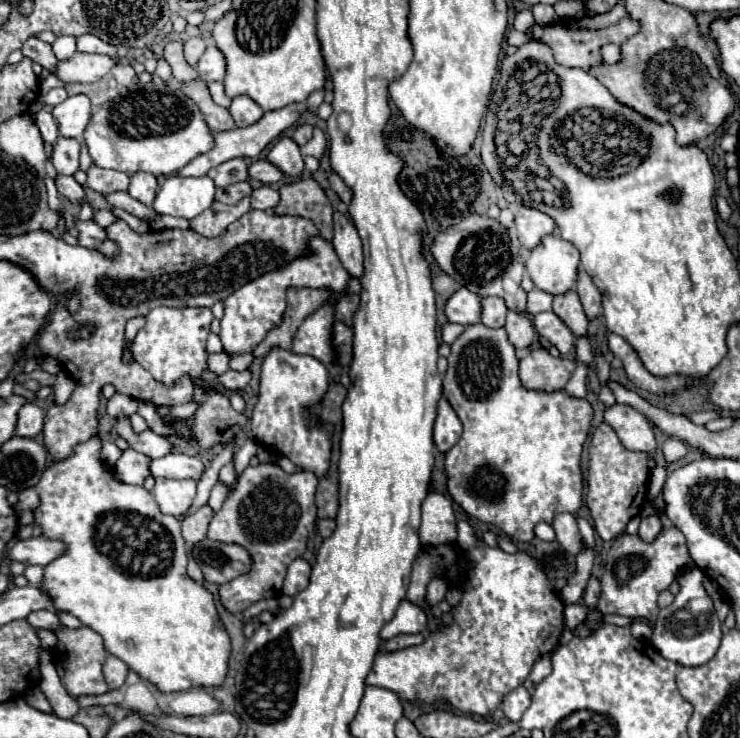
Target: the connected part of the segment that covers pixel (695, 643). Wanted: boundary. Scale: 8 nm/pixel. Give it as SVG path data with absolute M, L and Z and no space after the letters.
M698 567L686 569L678 577L680 593L676 595L672 605L668 605L666 609L660 609L658 619L654 623L652 643L658 649L658 653L686 667L698 667L708 663L716 655L720 647L720 639L722 639L722 625L714 611L712 599L702 587L702 579L704 579L704 573Z

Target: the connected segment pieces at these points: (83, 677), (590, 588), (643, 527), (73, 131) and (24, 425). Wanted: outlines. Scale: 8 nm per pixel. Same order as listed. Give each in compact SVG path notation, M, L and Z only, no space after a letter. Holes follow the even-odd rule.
M60 625L56 631L56 647L52 649L52 661L58 669L60 681L66 687L68 695L72 697L80 697L80 695L100 695L108 691L108 683L102 675L102 665L108 657L108 651L102 645L102 637L92 631L90 627L78 627L78 629L68 629L64 625ZM58 655L58 659L56 659Z
M590 577L586 583L586 591L584 591L584 601L588 607L596 605L596 599L600 595L600 581L596 577Z
M648 515L646 519L642 519L638 533L640 533L642 539L648 539L648 543L650 543L652 539L656 539L656 535L660 533L660 529L662 529L660 515Z
M86 95L68 97L64 103L60 103L52 109L60 135L72 137L72 139L82 137L88 121L90 121L90 113L92 113L92 105Z
M24 403L18 411L16 435L20 437L36 437L44 427L44 411L36 403Z

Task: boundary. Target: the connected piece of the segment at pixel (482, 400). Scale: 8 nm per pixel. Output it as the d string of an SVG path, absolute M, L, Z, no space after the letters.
M482 323L466 327L466 331L452 343L452 353L448 357L448 371L444 375L444 397L448 399L448 403L452 405L452 409L456 411L456 415L460 417L460 421L464 425L464 435L462 435L460 443L452 451L446 453L446 475L448 475L446 489L448 489L450 497L468 515L498 527L500 531L504 531L508 537L512 537L516 541L530 543L536 537L534 535L536 523L540 523L540 521L552 523L554 515L558 515L558 513L578 513L578 509L582 505L582 467L580 467L580 459L582 459L584 441L586 441L590 425L592 425L592 407L590 407L590 403L586 399L574 399L566 391L540 393L540 391L524 389L520 385L520 379L518 379L518 359L514 355L512 343L508 341L506 329L490 329L490 327L484 327Z

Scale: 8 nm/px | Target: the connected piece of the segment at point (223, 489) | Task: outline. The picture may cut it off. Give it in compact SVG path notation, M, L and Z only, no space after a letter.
M218 481L218 483L214 485L214 489L212 489L212 495L210 495L210 501L208 501L208 505L210 505L214 511L218 511L218 509L222 507L222 503L226 501L226 497L228 497L228 491L230 491L230 485L226 485L226 483Z

